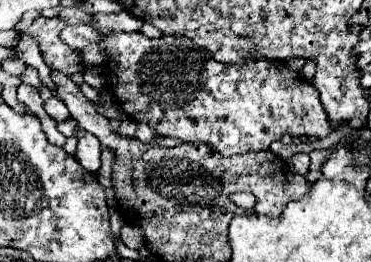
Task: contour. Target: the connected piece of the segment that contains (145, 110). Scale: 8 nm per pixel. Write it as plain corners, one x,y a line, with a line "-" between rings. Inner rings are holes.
116,33
105,39
109,68
117,65
117,71
111,71
109,81
119,105
137,123
153,127
163,137
175,137
187,143
205,143
223,157
243,155
249,151
269,149
273,141
279,141
285,133
291,137
315,135
327,137
333,129
323,113
319,93
315,87
303,81
303,75
291,71
281,61
269,61
267,57
247,57
243,65
225,65
209,57
207,51
193,45
187,37
159,37
149,39
143,33

